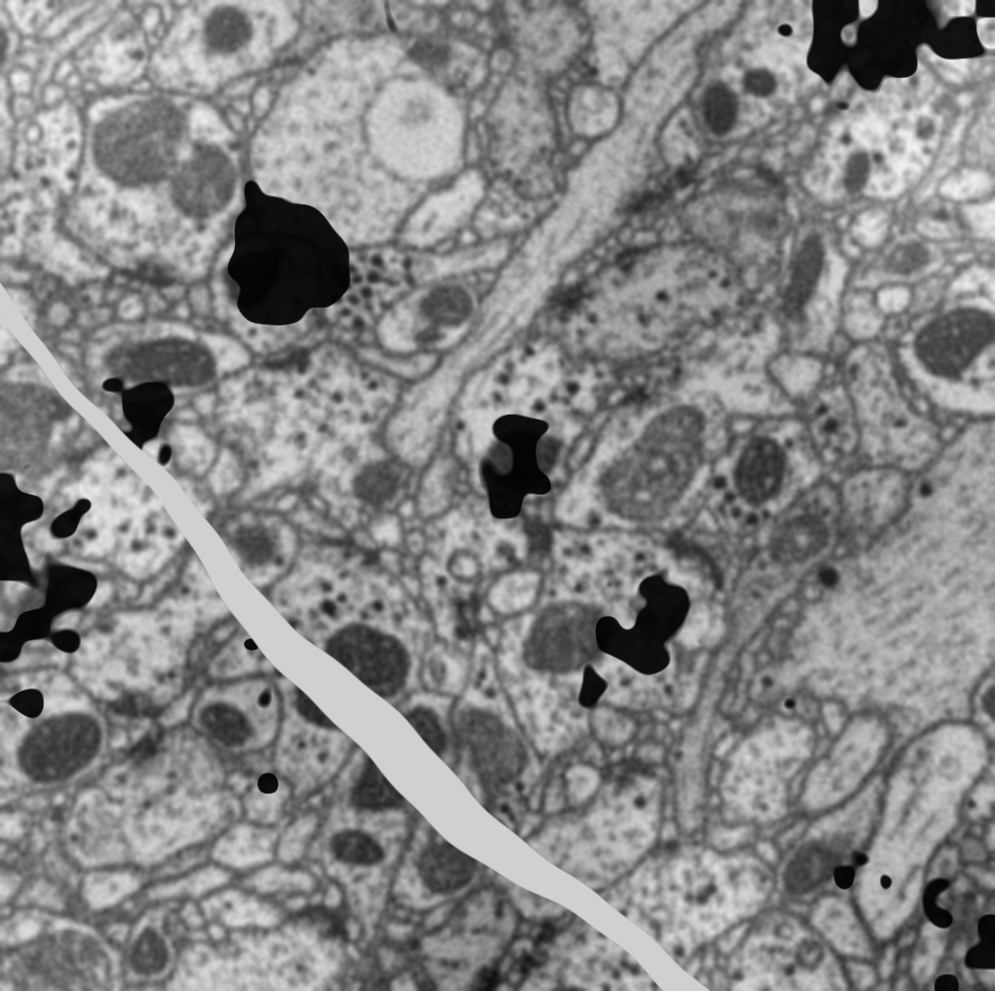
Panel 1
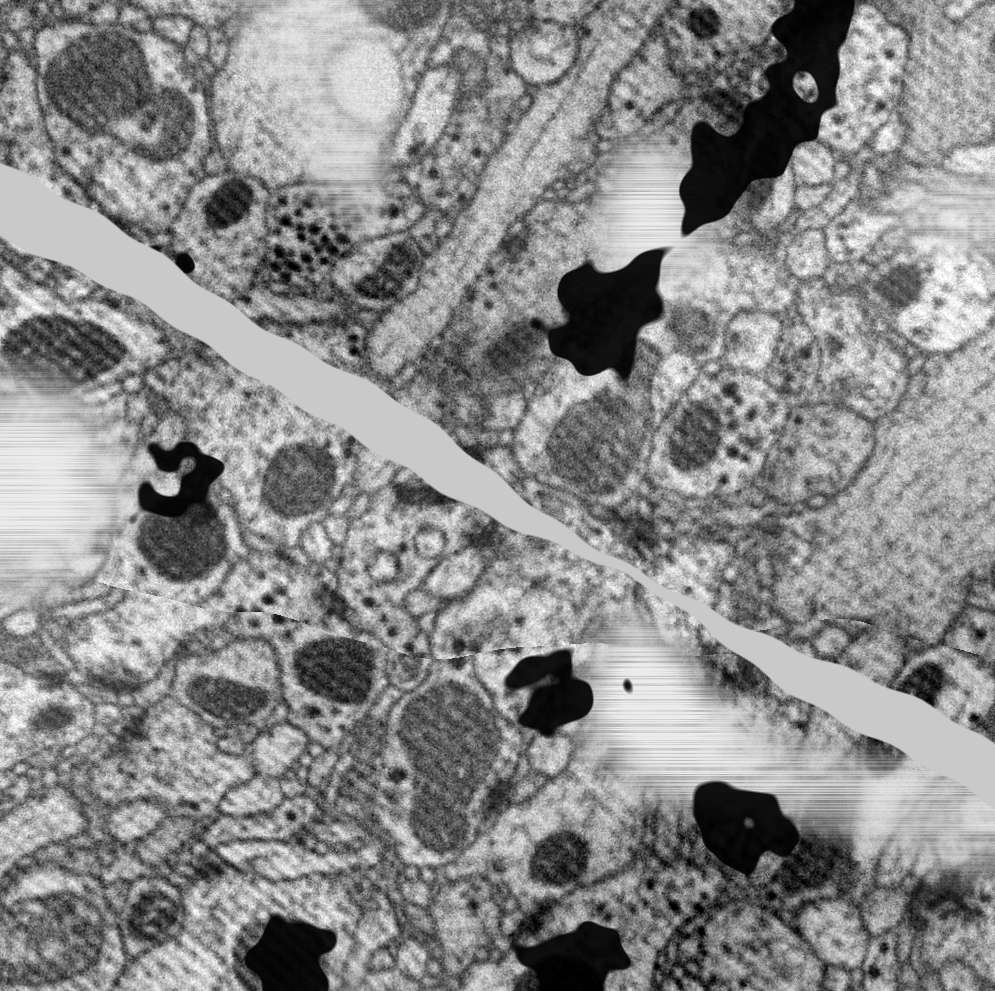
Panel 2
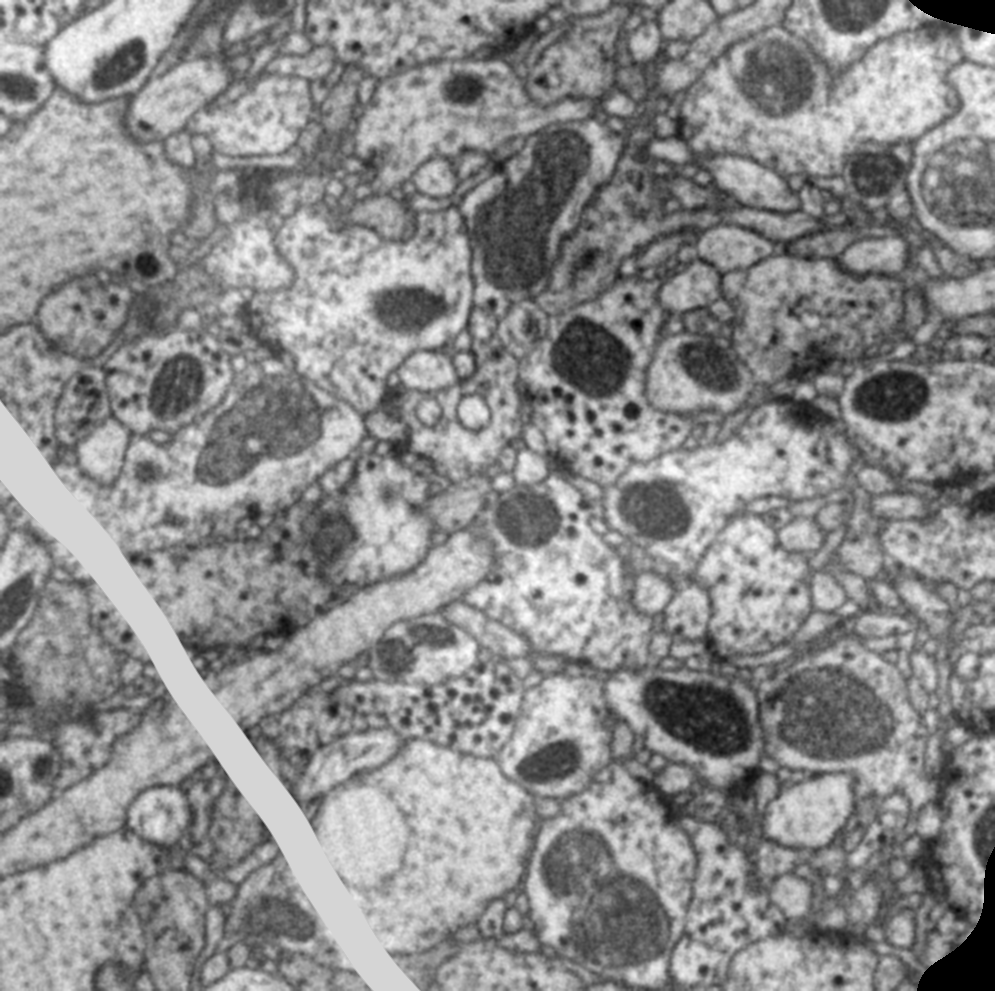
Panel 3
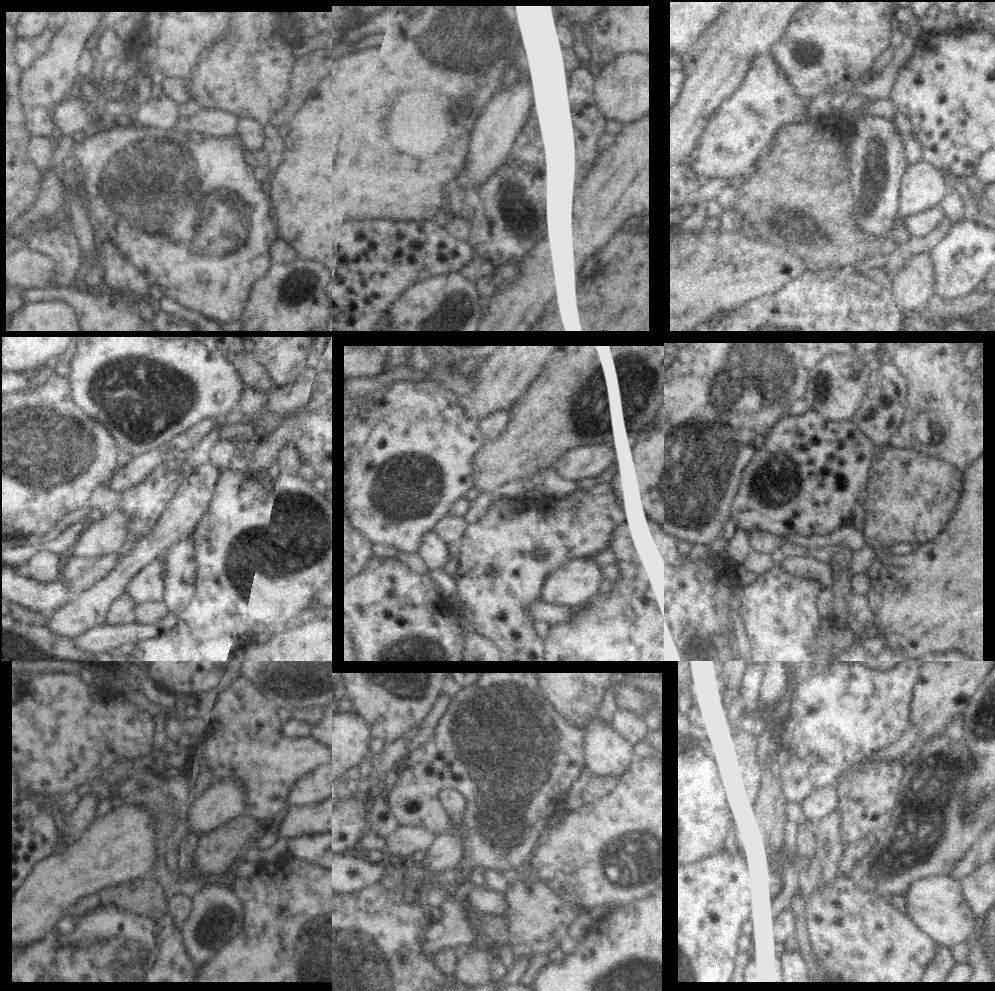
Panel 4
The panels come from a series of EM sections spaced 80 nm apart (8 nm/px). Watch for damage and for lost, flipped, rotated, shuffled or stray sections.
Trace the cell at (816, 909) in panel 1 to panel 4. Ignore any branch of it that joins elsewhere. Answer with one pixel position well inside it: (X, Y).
(936, 904)

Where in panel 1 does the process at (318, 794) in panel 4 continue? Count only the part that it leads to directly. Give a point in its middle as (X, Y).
(246, 845)

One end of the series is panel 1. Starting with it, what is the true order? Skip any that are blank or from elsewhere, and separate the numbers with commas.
1, 3, 2, 4

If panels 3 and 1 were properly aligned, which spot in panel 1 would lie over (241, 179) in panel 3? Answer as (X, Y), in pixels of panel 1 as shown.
(762, 698)

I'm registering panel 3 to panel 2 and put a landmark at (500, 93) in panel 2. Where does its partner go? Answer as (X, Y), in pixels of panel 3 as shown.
(214, 796)

